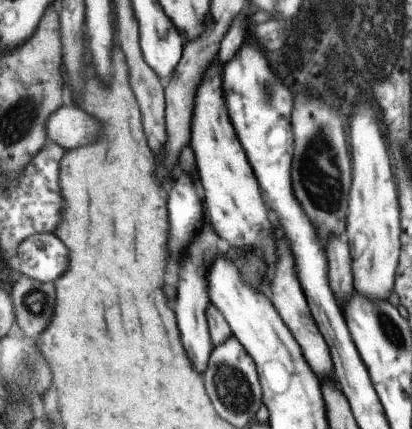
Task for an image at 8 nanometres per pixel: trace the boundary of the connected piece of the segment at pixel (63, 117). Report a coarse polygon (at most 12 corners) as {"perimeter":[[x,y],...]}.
{"perimeter":[[66,106],[50,116],[50,140],[70,150],[98,138],[98,122]]}

